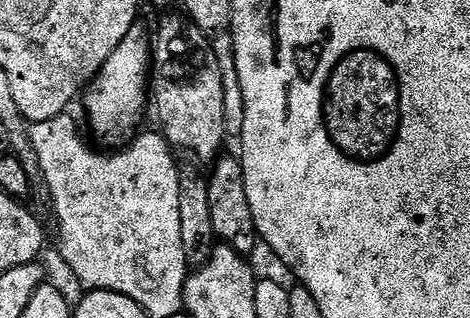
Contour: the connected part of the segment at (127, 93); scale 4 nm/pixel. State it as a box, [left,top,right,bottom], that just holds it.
[82,25,152,143]

